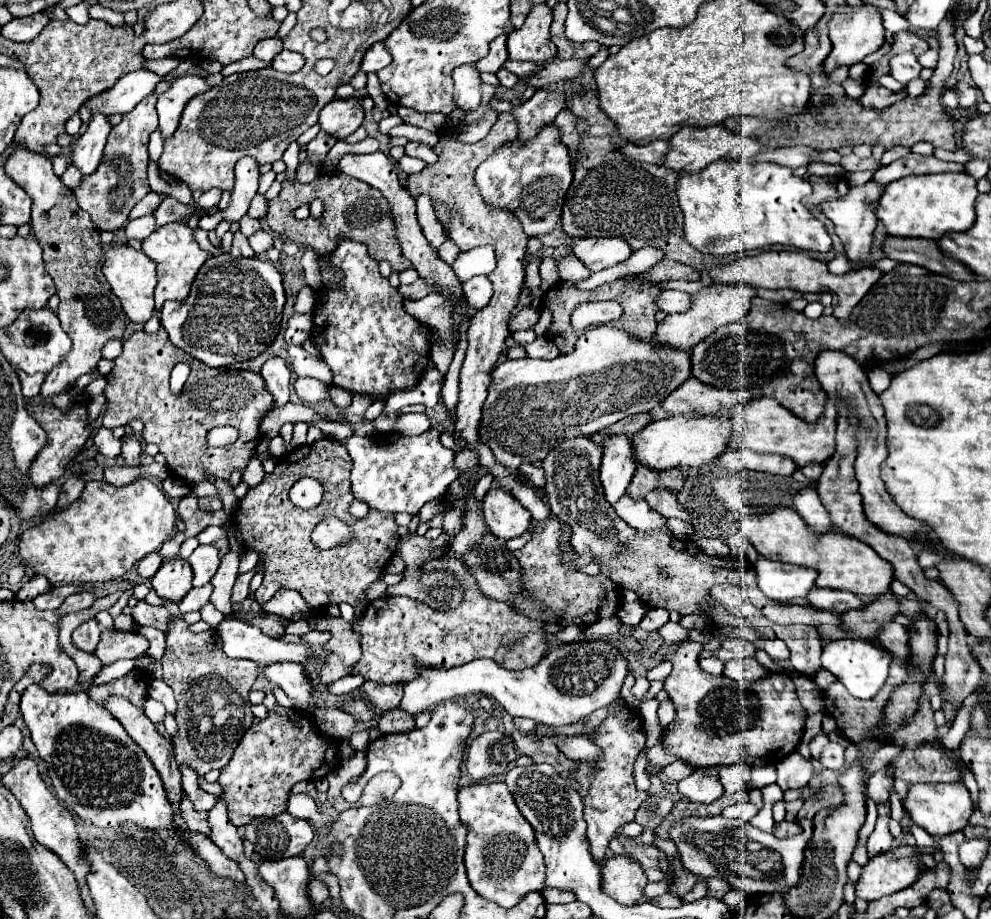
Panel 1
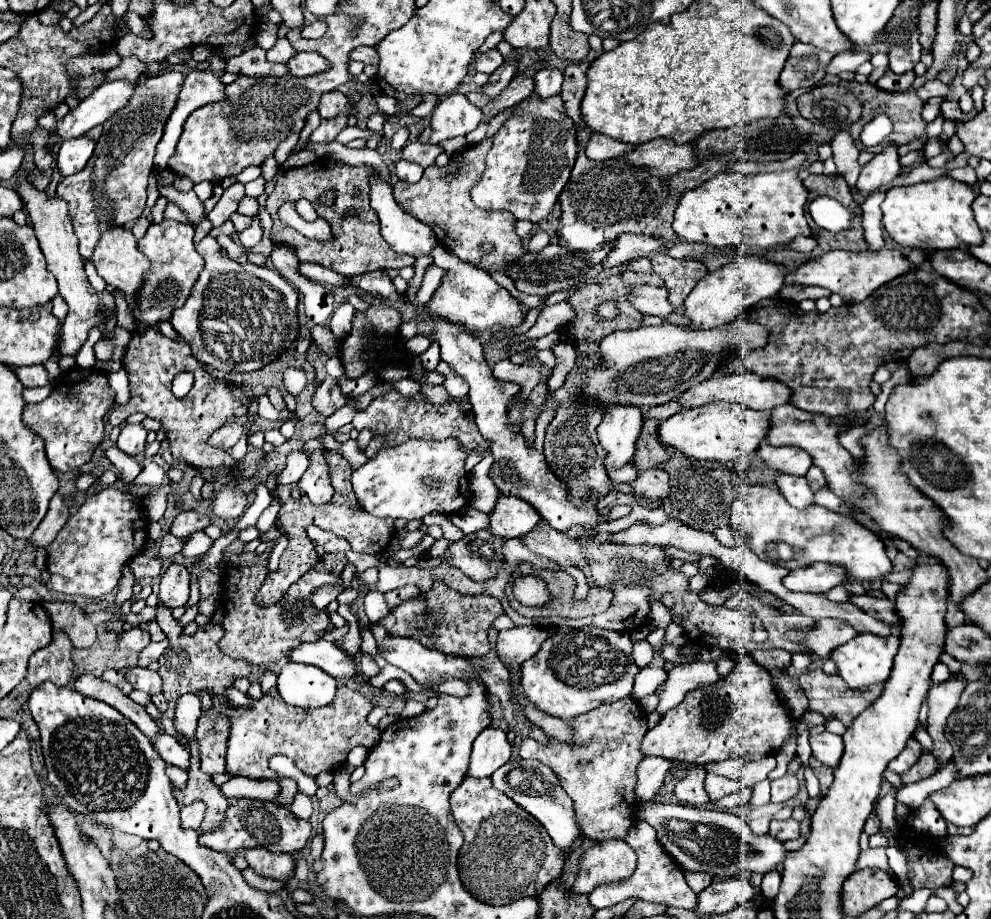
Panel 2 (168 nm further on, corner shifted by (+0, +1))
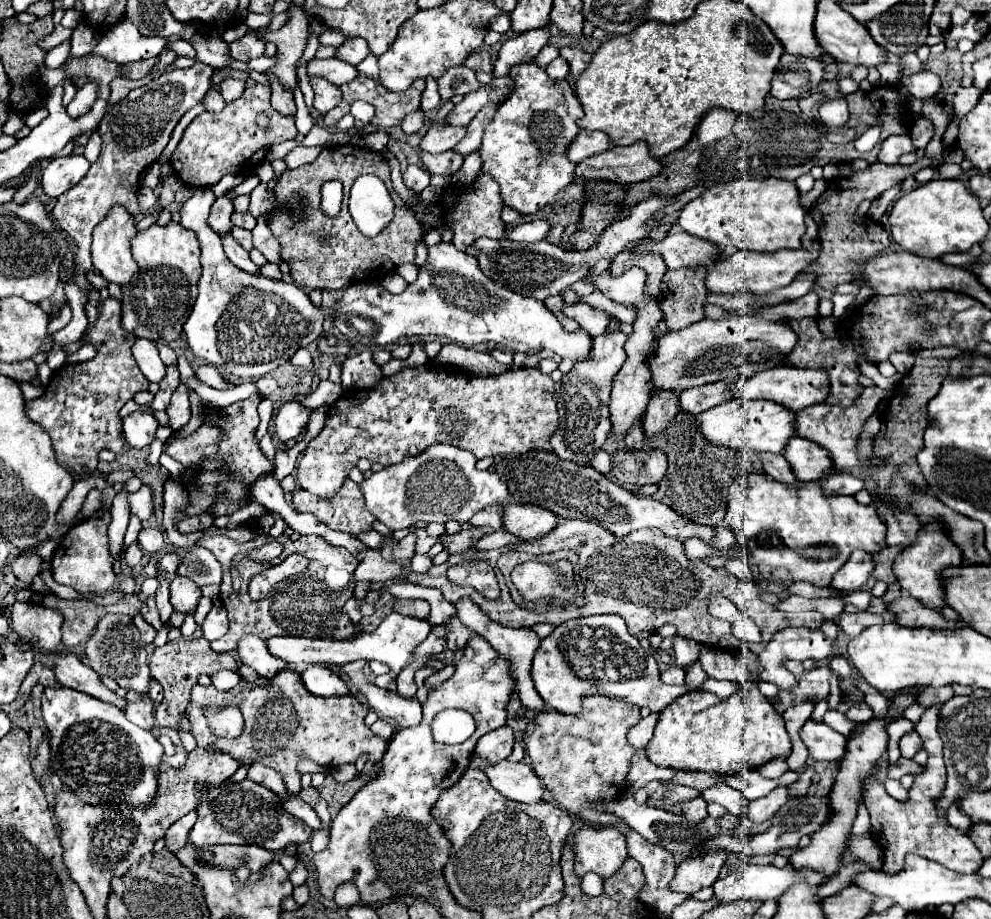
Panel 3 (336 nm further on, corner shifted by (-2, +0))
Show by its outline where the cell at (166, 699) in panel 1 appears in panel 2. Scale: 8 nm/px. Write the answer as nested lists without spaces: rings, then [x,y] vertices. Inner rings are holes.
[[[128,668],[126,678],[136,690],[144,690],[148,694],[160,694],[162,692],[162,678],[158,672],[152,672],[148,668]]]

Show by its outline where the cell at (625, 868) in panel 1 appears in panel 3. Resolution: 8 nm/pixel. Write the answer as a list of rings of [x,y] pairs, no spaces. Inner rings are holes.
[[[614,825],[580,827],[574,833],[572,849],[576,849],[574,873],[578,877],[584,877],[592,871],[602,879],[608,879],[620,869],[624,859],[628,859],[626,837]]]

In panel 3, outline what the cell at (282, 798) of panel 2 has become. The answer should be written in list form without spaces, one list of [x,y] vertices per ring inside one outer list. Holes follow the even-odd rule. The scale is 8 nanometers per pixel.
[[[282,669],[276,677],[258,677],[256,681],[240,679],[230,691],[218,691],[214,687],[194,685],[192,701],[186,709],[190,731],[198,741],[198,747],[212,745],[224,753],[230,753],[240,763],[264,763],[282,773],[290,795],[300,791],[300,775],[296,763],[308,757],[326,767],[338,767],[344,763],[356,763],[362,753],[370,753],[370,761],[378,763],[386,751],[386,741],[376,737],[370,727],[364,725],[364,717],[370,709],[354,695],[342,697],[314,697],[302,685],[300,673],[294,669]],[[204,705],[238,705],[244,715],[244,733],[238,739],[218,739],[210,729],[204,729]]]

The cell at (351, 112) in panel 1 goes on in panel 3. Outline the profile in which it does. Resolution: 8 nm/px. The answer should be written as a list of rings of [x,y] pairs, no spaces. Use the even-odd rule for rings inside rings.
[[[308,77],[308,79],[314,89],[314,109],[318,113],[328,113],[340,103],[340,97],[342,97],[340,87],[332,85],[330,81],[324,81],[322,77]]]

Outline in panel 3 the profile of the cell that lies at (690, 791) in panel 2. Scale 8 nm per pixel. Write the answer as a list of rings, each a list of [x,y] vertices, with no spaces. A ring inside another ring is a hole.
[[[696,797],[696,799],[690,799],[690,801],[686,801],[686,803],[682,803],[680,805],[680,809],[682,809],[682,815],[688,819],[688,823],[692,823],[692,825],[698,825],[700,821],[704,821],[706,819],[706,801],[702,799],[702,797]]]

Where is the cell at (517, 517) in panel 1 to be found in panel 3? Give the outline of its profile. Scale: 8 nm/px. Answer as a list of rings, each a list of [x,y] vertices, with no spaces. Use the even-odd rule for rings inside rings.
[[[508,505],[504,509],[504,529],[524,541],[542,539],[556,525],[558,515],[536,505]]]

